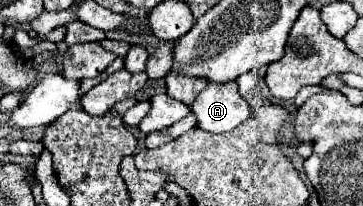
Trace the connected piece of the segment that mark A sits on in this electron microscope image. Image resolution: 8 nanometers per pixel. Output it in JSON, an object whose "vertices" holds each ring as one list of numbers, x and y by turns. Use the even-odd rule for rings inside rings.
{"vertices":[[207,84,191,112,197,118,197,128,205,132,225,134,237,128,247,116,247,102,237,92,237,84]]}

